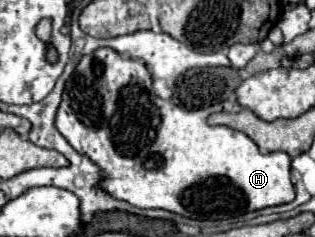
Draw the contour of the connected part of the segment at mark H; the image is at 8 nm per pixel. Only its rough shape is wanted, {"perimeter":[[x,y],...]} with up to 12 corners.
{"perimeter":[[97,48],[55,128],[137,208],[221,220],[291,202],[291,158]]}

